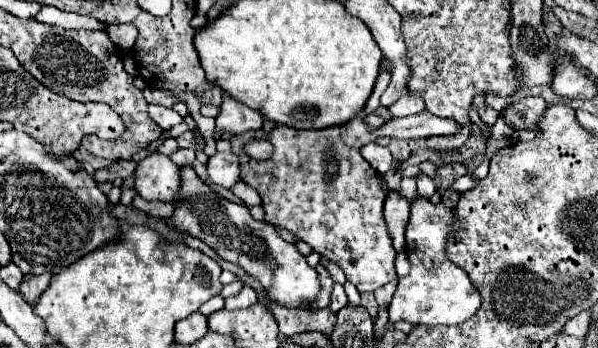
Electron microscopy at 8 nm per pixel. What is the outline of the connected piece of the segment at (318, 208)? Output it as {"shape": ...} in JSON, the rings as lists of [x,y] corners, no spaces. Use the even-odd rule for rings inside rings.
{"shape":[[[424,111],[416,117],[390,119],[380,129],[370,129],[364,123],[364,117],[356,115],[342,127],[298,131],[286,125],[276,125],[270,133],[260,129],[244,135],[232,135],[230,143],[232,151],[240,157],[242,181],[260,191],[266,221],[290,231],[300,241],[308,243],[318,255],[336,263],[344,271],[346,279],[354,283],[360,293],[364,293],[376,291],[396,279],[396,251],[382,213],[386,199],[382,175],[360,155],[360,147],[382,135],[406,139],[454,135],[458,131],[460,125],[456,121]],[[262,137],[272,143],[274,151],[268,159],[258,161],[246,155],[244,145]]]}

